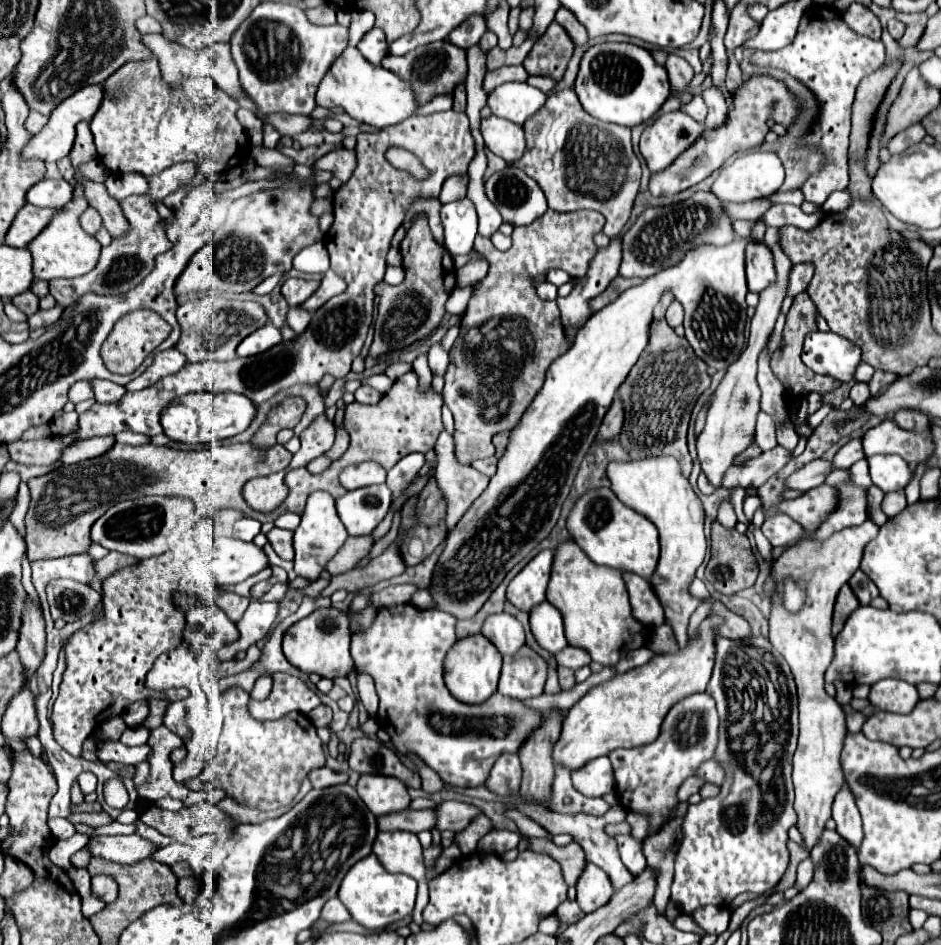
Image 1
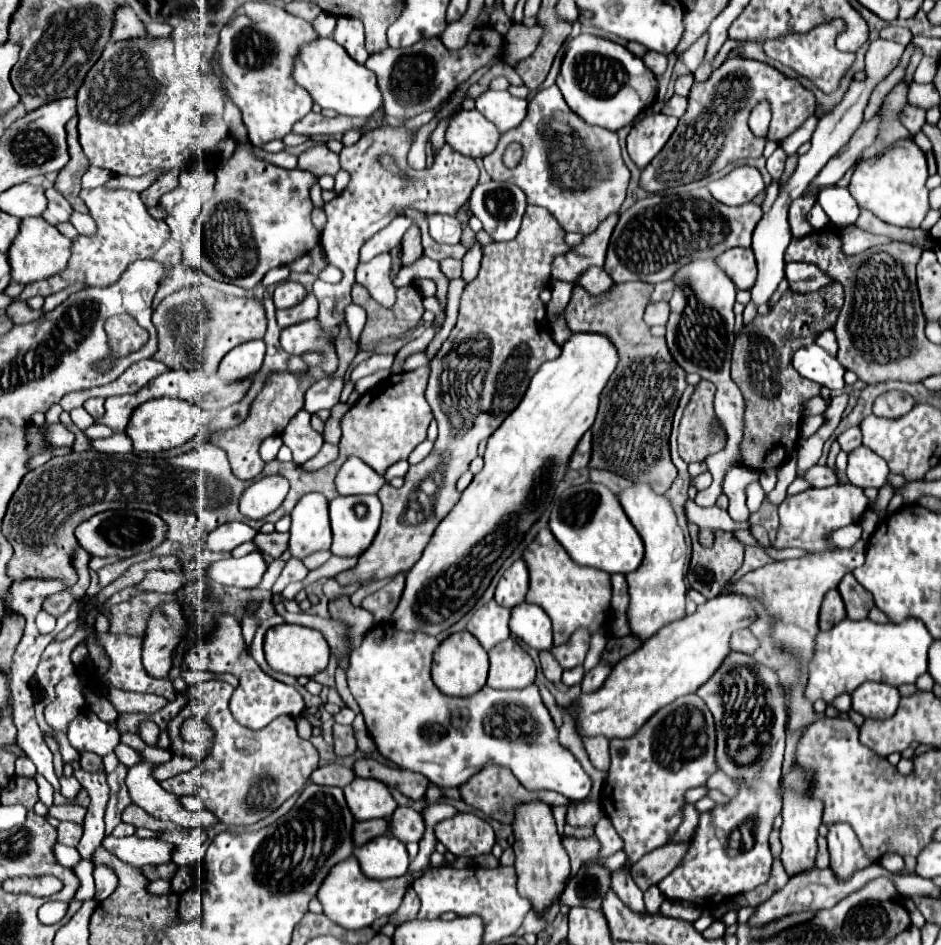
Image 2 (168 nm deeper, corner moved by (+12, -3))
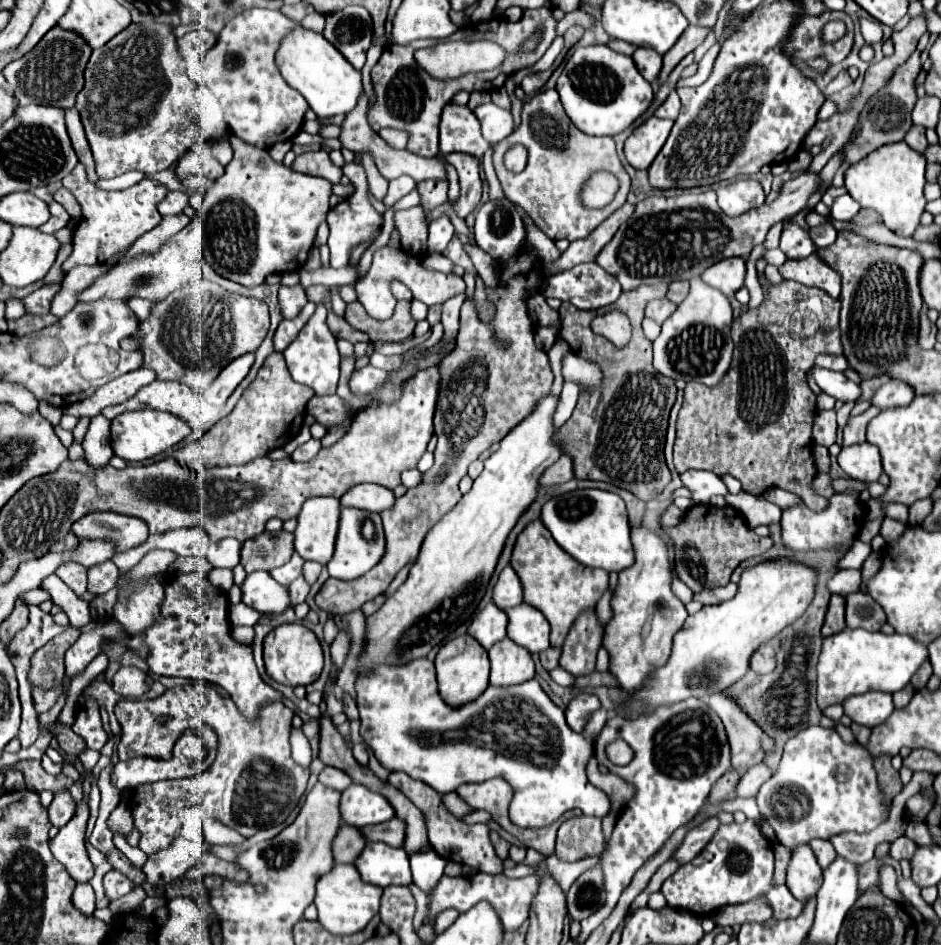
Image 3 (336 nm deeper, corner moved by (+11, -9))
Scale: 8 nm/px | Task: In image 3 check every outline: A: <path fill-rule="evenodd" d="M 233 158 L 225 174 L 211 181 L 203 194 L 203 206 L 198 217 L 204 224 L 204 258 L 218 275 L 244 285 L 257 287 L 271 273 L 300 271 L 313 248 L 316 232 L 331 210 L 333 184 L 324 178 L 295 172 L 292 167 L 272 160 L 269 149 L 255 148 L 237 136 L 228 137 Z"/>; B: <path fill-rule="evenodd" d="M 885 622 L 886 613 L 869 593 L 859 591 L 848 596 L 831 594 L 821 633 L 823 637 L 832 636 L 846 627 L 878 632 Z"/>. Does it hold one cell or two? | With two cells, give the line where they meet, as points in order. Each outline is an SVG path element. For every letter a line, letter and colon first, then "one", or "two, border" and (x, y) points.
A: one
B: two, border (845, 596), (844, 620), (847, 626)

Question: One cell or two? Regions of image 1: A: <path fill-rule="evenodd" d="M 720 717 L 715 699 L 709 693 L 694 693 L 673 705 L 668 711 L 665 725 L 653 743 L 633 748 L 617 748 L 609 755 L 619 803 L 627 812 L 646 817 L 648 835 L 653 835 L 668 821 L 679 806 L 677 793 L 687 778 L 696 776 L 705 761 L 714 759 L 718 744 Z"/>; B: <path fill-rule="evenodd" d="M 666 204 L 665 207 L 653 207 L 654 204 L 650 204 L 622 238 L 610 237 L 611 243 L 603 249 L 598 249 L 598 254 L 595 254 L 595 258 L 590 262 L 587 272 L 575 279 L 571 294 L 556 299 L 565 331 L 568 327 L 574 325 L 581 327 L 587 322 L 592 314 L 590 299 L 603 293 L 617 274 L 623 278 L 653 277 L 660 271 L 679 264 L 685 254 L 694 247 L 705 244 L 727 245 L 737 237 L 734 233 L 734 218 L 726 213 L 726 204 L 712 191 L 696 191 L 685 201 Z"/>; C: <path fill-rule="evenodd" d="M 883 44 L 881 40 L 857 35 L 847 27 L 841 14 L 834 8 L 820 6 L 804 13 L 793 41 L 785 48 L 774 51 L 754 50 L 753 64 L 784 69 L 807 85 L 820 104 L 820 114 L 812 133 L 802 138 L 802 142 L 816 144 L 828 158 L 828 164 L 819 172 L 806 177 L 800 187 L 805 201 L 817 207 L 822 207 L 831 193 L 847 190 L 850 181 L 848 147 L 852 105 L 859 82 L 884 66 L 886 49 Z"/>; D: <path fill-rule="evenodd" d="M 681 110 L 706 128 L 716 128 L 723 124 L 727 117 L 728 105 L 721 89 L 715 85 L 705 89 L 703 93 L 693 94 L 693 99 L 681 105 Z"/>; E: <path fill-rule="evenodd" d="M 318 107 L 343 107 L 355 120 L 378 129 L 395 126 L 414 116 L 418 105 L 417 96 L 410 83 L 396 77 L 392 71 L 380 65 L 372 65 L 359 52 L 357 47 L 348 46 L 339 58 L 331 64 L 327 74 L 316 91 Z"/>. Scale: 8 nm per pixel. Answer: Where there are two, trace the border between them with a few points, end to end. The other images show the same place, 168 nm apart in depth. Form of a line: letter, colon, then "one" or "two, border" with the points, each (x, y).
A: one
B: two, border (622, 238), (621, 260), (618, 273)
C: one
D: two, border (701, 94), (707, 109), (704, 123)
E: one

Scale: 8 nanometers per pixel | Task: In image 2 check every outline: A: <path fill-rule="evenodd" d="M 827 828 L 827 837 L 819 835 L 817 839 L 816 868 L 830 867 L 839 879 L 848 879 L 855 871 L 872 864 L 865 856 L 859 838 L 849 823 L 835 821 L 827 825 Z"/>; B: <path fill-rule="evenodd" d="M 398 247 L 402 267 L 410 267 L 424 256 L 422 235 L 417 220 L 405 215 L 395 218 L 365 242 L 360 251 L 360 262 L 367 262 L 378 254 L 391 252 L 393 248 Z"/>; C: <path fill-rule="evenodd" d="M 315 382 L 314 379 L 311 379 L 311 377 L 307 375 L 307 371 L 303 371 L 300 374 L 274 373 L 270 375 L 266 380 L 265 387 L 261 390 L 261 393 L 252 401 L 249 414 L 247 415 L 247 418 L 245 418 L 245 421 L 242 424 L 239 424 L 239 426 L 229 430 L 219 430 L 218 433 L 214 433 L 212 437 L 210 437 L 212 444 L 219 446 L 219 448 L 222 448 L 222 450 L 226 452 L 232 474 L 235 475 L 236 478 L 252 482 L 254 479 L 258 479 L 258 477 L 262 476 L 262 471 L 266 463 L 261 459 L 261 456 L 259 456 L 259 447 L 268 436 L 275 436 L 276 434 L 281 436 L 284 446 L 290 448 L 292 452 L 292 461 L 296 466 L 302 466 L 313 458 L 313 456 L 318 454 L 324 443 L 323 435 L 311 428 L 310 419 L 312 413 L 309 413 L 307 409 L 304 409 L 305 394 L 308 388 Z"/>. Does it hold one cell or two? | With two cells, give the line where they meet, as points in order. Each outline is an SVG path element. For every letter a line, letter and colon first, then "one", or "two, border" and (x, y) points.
A: two, border (826, 838), (828, 852), (830, 866)
B: two, border (416, 224), (413, 224), (401, 237), (400, 246)
C: two, border (303, 409), (286, 424), (280, 434)

